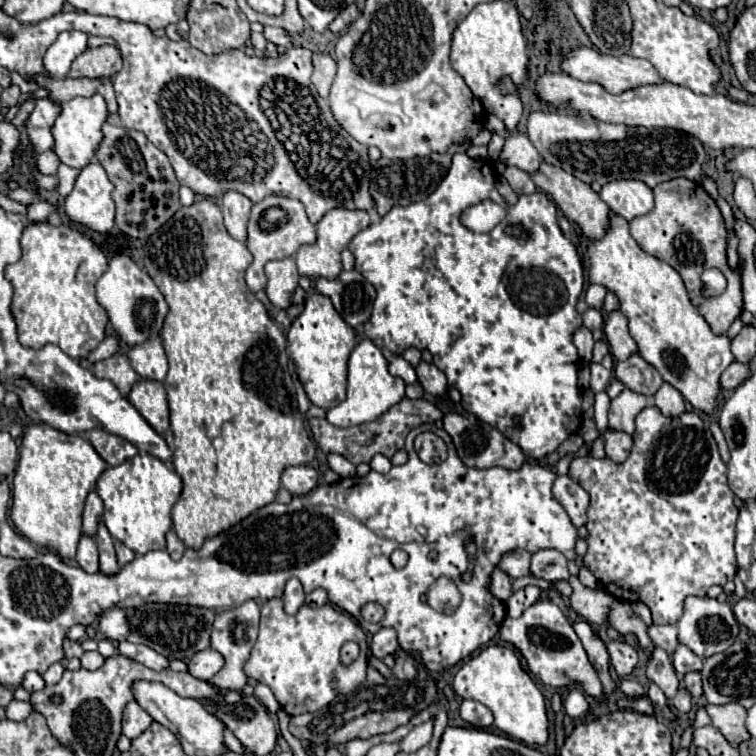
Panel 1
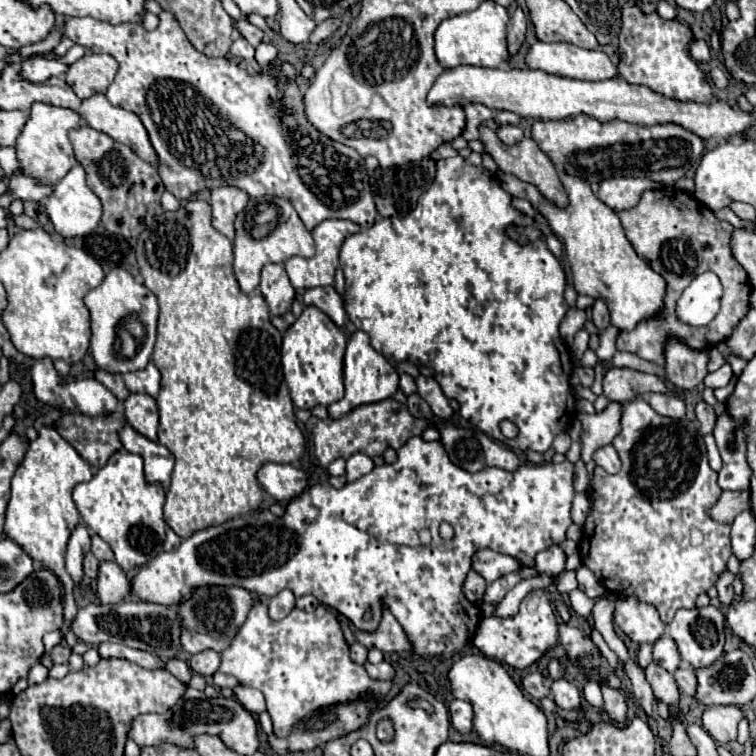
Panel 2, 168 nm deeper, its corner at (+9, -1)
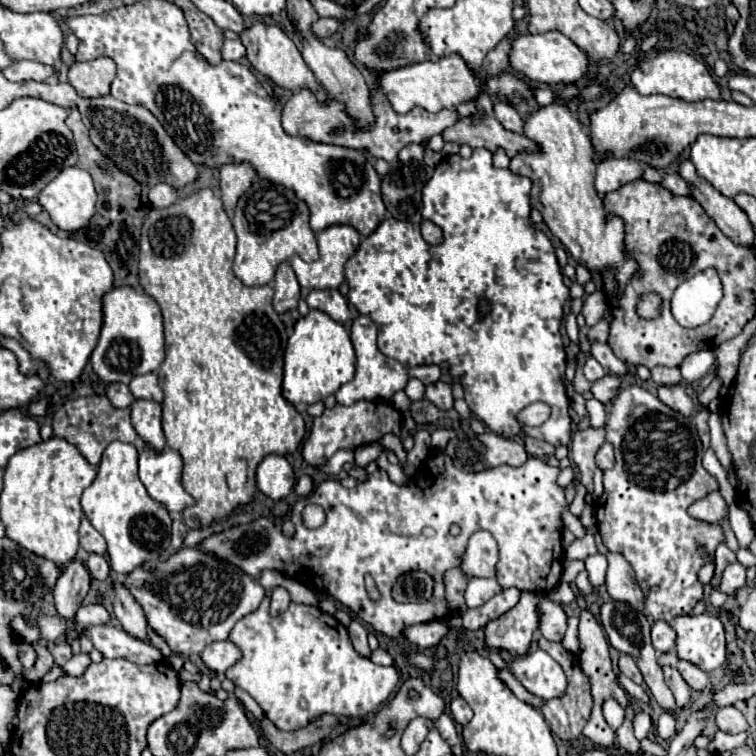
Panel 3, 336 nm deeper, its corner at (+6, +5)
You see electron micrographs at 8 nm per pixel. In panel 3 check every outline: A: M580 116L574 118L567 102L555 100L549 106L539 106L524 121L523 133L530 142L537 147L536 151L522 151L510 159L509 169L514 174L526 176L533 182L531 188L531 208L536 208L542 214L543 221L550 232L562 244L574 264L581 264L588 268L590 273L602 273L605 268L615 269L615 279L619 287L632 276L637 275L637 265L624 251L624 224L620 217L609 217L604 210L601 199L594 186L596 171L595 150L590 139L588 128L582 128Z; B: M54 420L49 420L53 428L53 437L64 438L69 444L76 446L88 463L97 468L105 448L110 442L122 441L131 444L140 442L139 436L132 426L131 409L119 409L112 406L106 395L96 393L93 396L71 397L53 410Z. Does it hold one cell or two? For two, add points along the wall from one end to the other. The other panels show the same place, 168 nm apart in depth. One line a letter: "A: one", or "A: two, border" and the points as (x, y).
A: one
B: one

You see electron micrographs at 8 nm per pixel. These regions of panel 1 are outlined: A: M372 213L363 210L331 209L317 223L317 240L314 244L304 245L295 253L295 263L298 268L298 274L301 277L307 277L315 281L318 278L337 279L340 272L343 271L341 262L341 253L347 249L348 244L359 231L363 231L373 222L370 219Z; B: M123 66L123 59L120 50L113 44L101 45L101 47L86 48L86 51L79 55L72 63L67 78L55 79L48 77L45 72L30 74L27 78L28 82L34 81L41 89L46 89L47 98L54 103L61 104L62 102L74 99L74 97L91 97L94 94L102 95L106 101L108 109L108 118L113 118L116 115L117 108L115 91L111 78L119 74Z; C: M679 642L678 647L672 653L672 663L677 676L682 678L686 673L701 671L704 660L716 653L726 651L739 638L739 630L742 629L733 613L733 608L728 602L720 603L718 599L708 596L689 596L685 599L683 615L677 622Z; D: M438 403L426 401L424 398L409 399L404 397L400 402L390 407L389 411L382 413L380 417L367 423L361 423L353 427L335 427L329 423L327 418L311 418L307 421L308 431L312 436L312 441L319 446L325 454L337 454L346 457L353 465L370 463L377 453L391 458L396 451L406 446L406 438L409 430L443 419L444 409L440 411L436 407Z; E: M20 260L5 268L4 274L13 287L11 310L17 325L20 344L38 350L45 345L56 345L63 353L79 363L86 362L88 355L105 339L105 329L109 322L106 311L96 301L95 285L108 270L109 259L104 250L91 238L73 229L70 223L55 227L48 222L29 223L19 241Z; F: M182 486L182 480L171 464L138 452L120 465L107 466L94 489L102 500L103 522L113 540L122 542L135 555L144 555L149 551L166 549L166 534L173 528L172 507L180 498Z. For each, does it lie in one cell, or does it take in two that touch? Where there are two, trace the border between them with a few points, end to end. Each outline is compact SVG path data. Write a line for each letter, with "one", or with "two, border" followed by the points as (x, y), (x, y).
A: one
B: two, border (67, 78), (89, 78), (110, 78)
C: two, border (679, 644), (685, 644), (703, 660)
D: one
E: one
F: one

